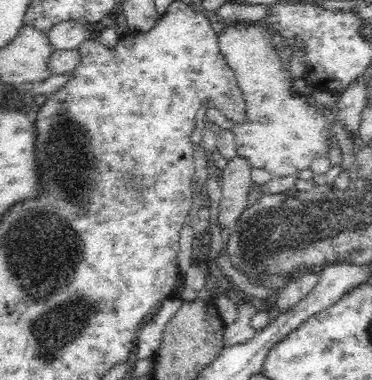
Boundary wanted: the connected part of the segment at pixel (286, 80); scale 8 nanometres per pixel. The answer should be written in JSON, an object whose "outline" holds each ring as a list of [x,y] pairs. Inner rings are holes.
{"outline":[[[263,21],[230,23],[217,33],[218,47],[243,93],[247,120],[244,124],[235,125],[221,111],[209,109],[206,121],[233,128],[233,135],[237,138],[236,154],[247,159],[251,169],[263,169],[277,177],[298,176],[300,171],[311,166],[316,156],[329,152],[330,138],[341,138],[340,146],[345,144],[345,140],[338,129],[333,130],[333,121],[325,118],[325,114],[322,114],[309,95],[297,92],[293,87],[295,77],[289,68],[285,69],[283,58],[279,56],[284,44],[273,43],[271,39],[276,32]]]}

